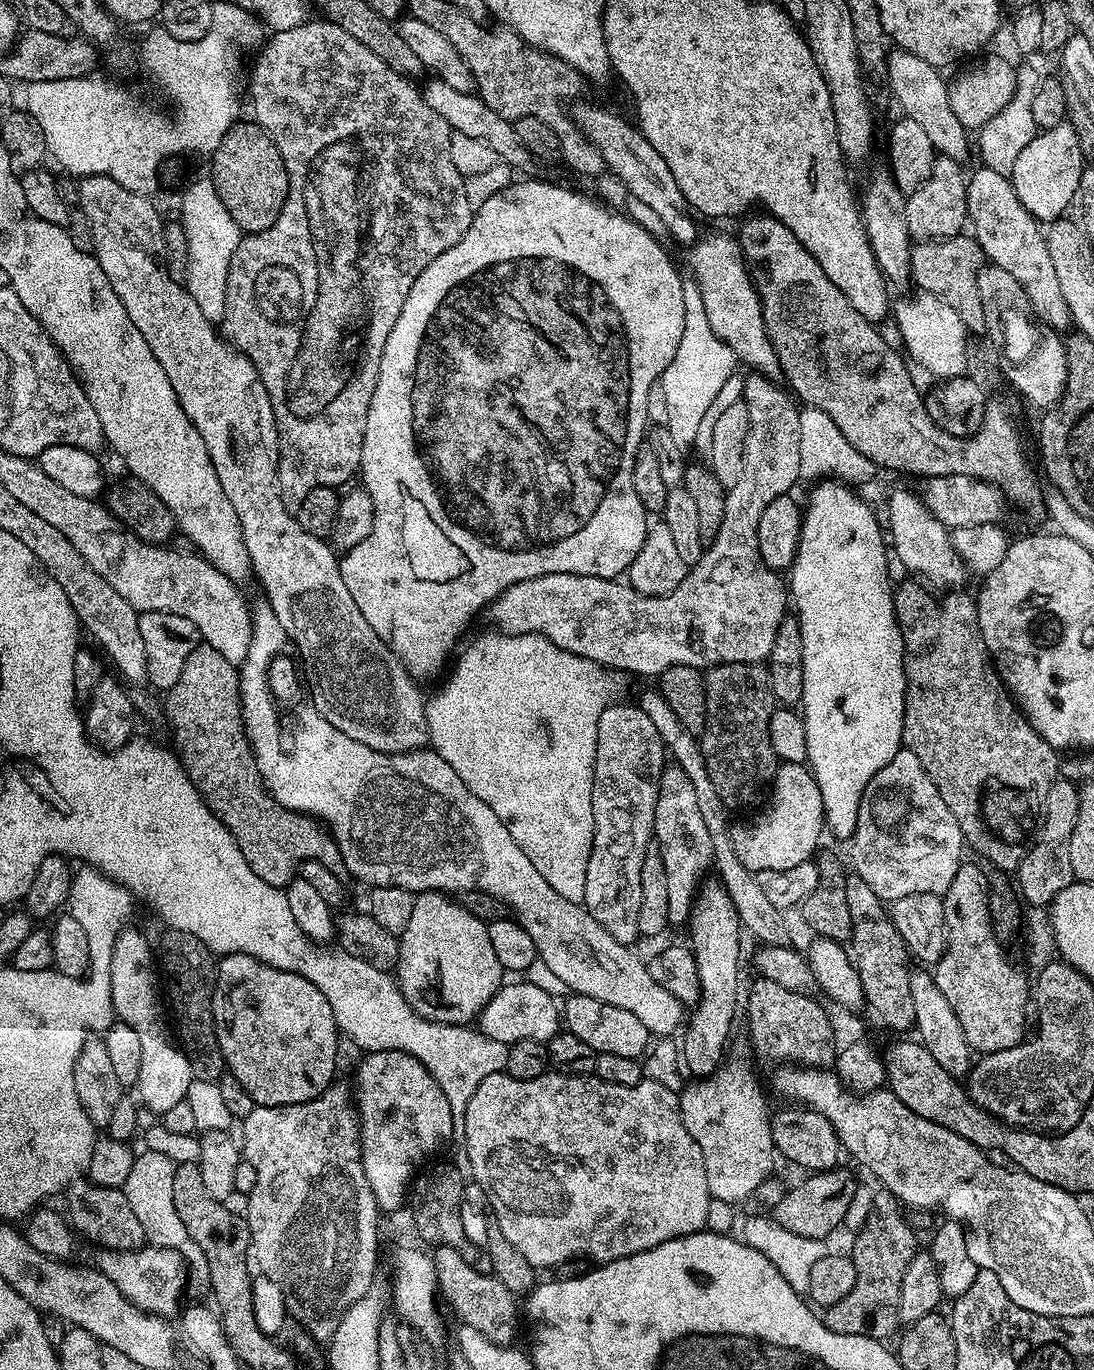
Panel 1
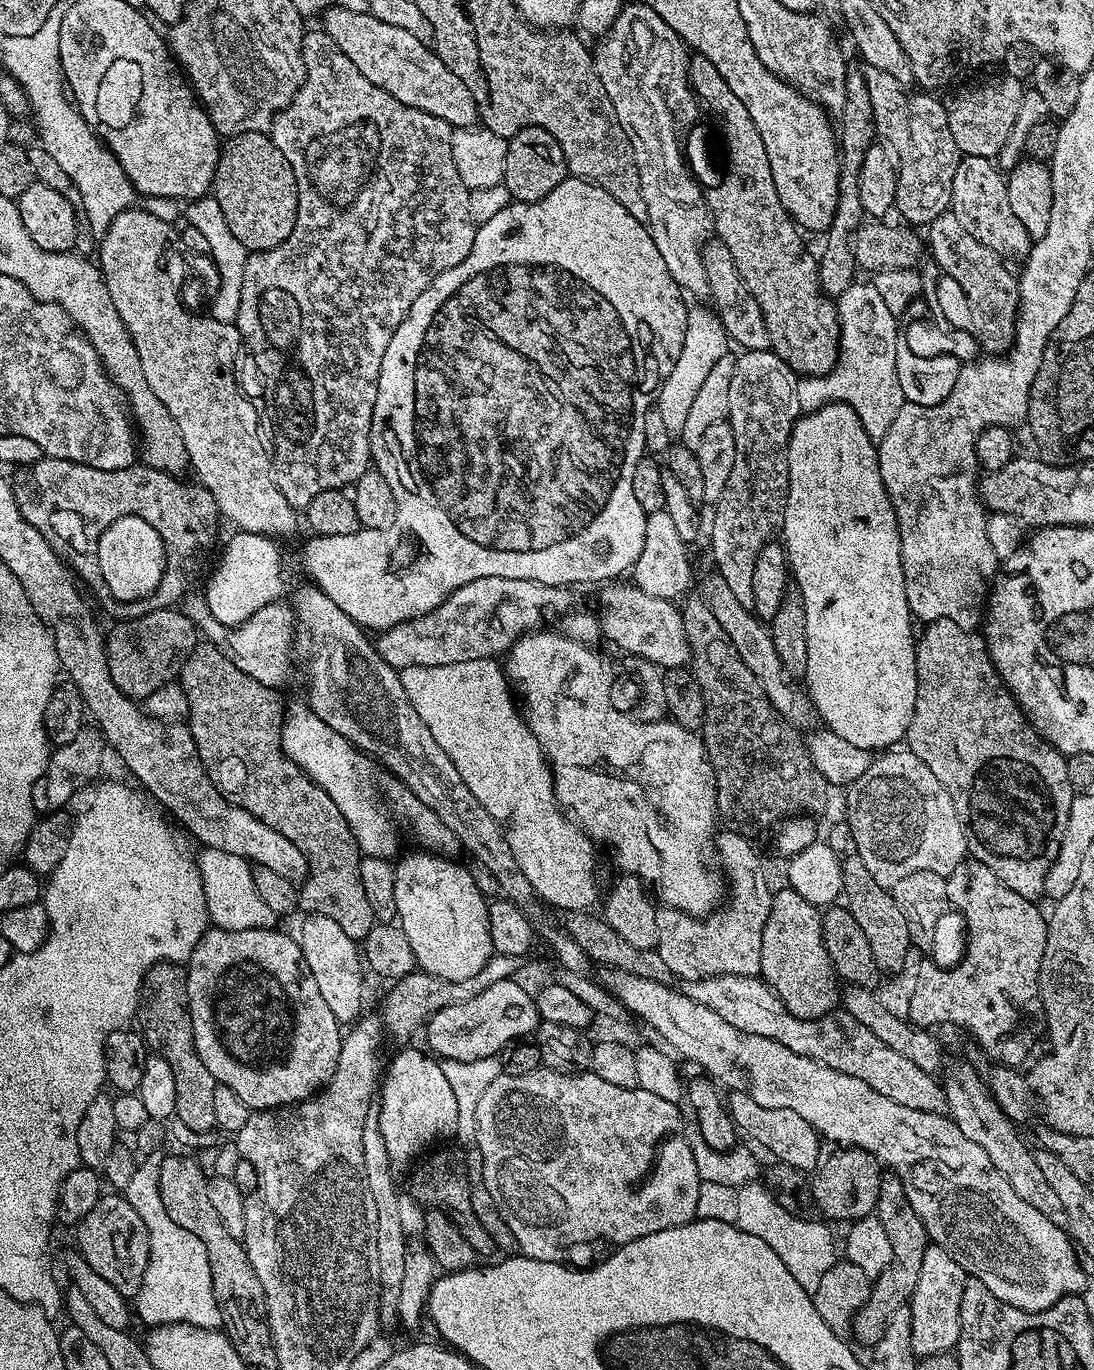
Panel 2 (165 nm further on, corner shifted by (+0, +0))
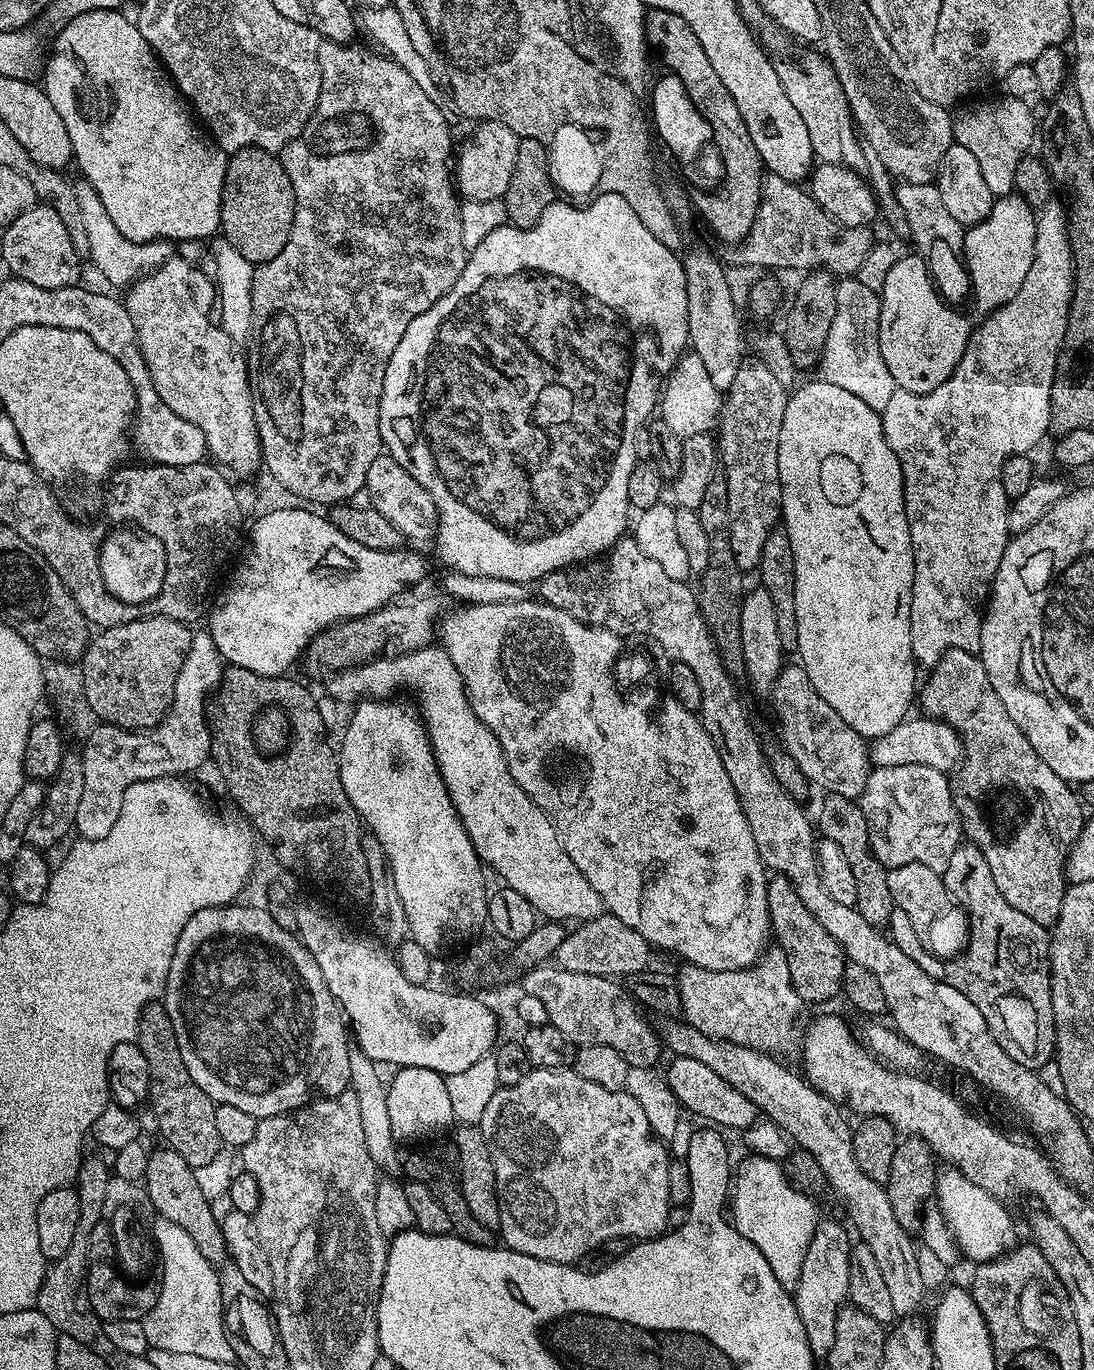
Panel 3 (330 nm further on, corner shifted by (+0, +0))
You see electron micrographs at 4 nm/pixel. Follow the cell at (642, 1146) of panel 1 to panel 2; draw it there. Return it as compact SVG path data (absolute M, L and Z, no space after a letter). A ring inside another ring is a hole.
M543 1066L530 1074L506 1076L501 1074L490 1082L486 1090L482 1090L482 1099L478 1102L476 1115L476 1138L474 1147L482 1154L482 1178L486 1190L490 1190L490 1198L494 1198L494 1206L498 1206L498 1214L506 1226L510 1226L510 1234L514 1234L519 1255L529 1256L535 1260L559 1261L560 1255L575 1244L592 1244L595 1240L609 1240L612 1246L628 1244L638 1238L646 1238L646 1234L658 1234L658 1230L677 1228L683 1224L691 1224L696 1217L698 1190L701 1183L698 1166L694 1162L694 1154L690 1150L688 1132L684 1128L684 1120L680 1117L681 1109L674 1102L666 1102L666 1098L658 1098L650 1094L650 1090L641 1088L623 1088L610 1082L602 1082L593 1072L555 1072Z

